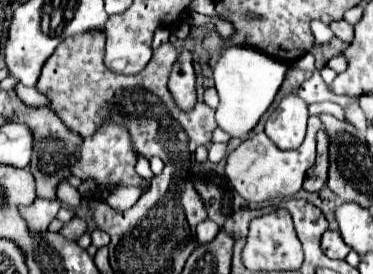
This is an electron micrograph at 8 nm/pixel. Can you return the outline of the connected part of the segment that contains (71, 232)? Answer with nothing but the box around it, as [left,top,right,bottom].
[62,216,88,240]

